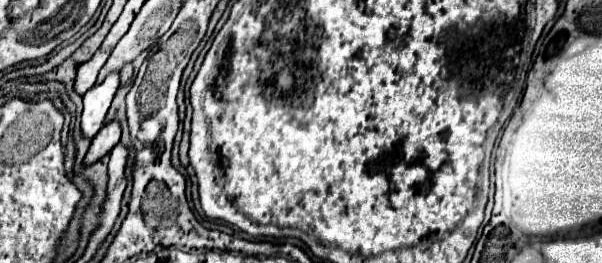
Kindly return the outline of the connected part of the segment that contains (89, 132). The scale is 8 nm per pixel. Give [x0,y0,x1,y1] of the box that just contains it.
[82,71,120,137]

